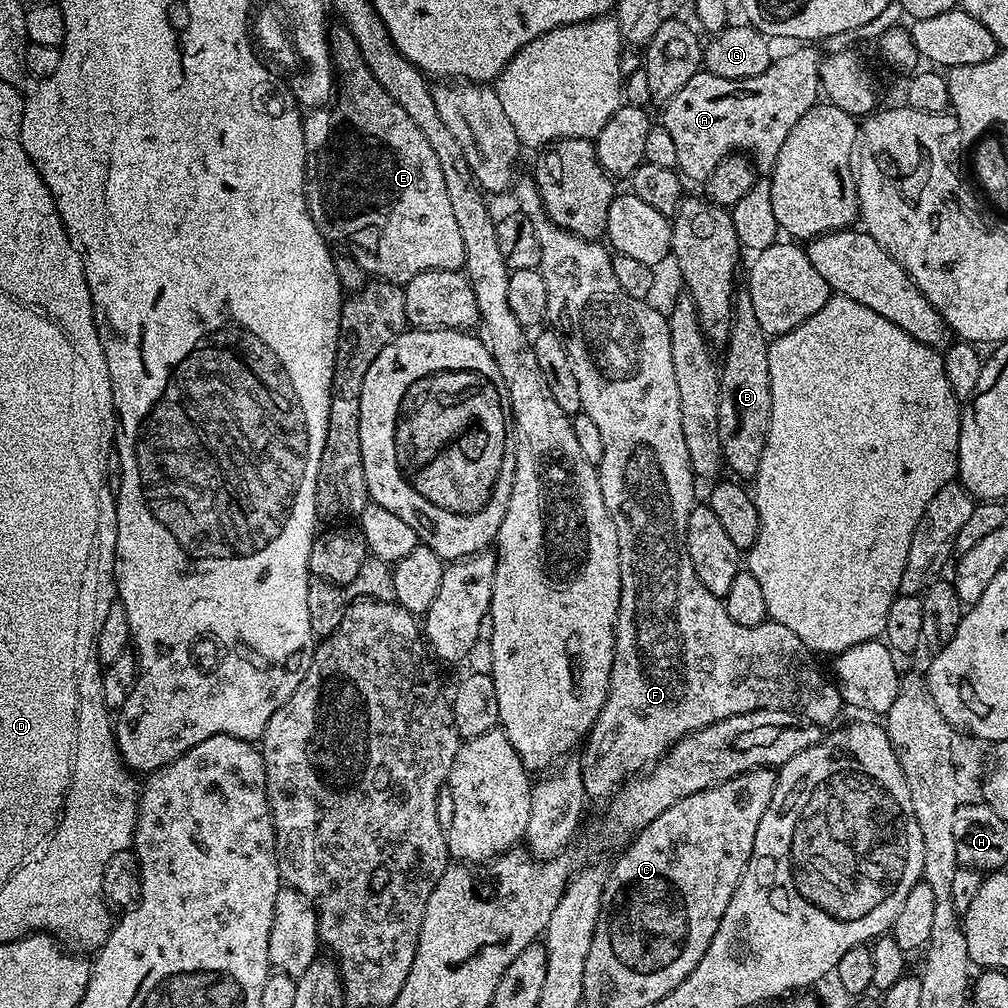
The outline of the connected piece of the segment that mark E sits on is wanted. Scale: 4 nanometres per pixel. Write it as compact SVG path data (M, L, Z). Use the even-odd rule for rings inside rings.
M336 26L328 33L328 49L332 52L332 67L337 73L344 75L344 85L339 85L338 95L327 106L313 108L303 117L304 141L306 142L306 170L304 171L304 197L310 218L314 226L324 235L325 240L335 242L341 240L348 244L347 251L358 262L358 266L367 273L369 277L388 280L391 284L405 285L410 278L422 274L426 270L450 270L459 272L464 267L466 250L462 246L462 234L458 231L458 218L454 218L454 210L450 207L450 198L446 194L446 182L442 178L442 166L438 162L438 154L426 142L426 134L418 130L418 125L390 98L390 94L370 74L370 70L364 65L362 54L358 50L358 42L354 42L354 34L343 26Z

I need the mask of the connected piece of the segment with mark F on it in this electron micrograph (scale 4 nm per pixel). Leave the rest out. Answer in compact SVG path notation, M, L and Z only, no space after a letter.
M521 175L514 184L515 207L526 218L530 218L530 222L534 222L534 234L538 234L538 246L542 246L539 269L542 278L546 278L547 323L564 339L568 357L574 366L574 378L578 378L578 394L582 394L582 410L598 426L598 431L602 434L602 462L598 465L602 498L614 522L614 530L618 530L620 609L616 615L614 662L610 674L608 697L598 718L592 723L592 730L588 733L586 743L583 745L583 748L585 747L584 760L582 759L580 773L584 783L585 797L589 801L604 799L607 801L625 780L651 768L682 737L702 730L714 722L722 722L726 718L734 718L758 710L782 710L793 712L798 718L804 719L805 716L816 724L835 725L839 721L836 719L840 716L840 708L842 709L840 692L829 677L827 680L820 673L819 666L812 661L815 660L813 653L809 652L802 638L798 638L798 634L786 630L786 626L781 624L765 622L758 626L738 626L738 622L730 622L730 614L726 614L723 599L710 594L710 590L706 590L706 586L698 582L698 574L694 574L694 562L690 562L690 554L686 550L686 522L690 522L692 509L698 503L698 497L696 497L698 480L692 474L690 454L686 450L686 437L682 434L682 402L678 394L678 378L674 378L674 353L670 350L670 326L667 315L663 311L660 313L658 309L651 308L648 300L630 298L630 294L626 294L626 290L618 286L618 277L614 275L612 265L613 253L603 243L576 236L557 226L546 214L535 179L531 175L523 176Z

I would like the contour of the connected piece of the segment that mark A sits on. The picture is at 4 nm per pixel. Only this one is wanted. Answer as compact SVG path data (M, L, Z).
M796 46L793 52L785 56L777 55L772 65L762 74L754 74L754 78L718 78L718 74L710 74L703 70L696 72L692 78L662 108L662 122L666 130L670 130L670 138L674 141L674 151L678 154L676 168L681 177L689 181L703 182L714 173L715 167L732 153L747 154L755 171L760 174L771 173L774 162L778 158L778 150L782 150L782 142L786 142L786 134L794 130L794 125L806 110L810 110L821 95L819 78L821 53L816 53L812 46Z

